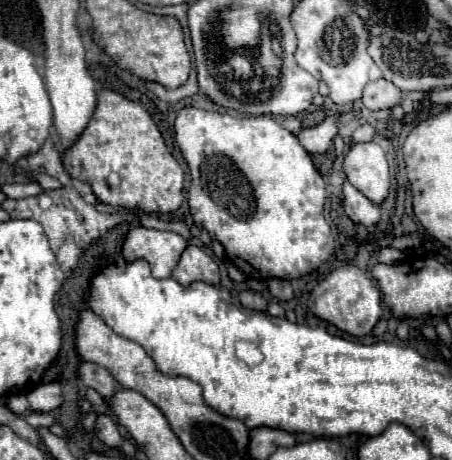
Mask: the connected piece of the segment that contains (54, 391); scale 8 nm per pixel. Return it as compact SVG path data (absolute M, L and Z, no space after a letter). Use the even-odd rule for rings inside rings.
M57 381L47 383L47 385L39 385L35 387L31 393L27 393L32 410L52 410L61 405L61 385Z

